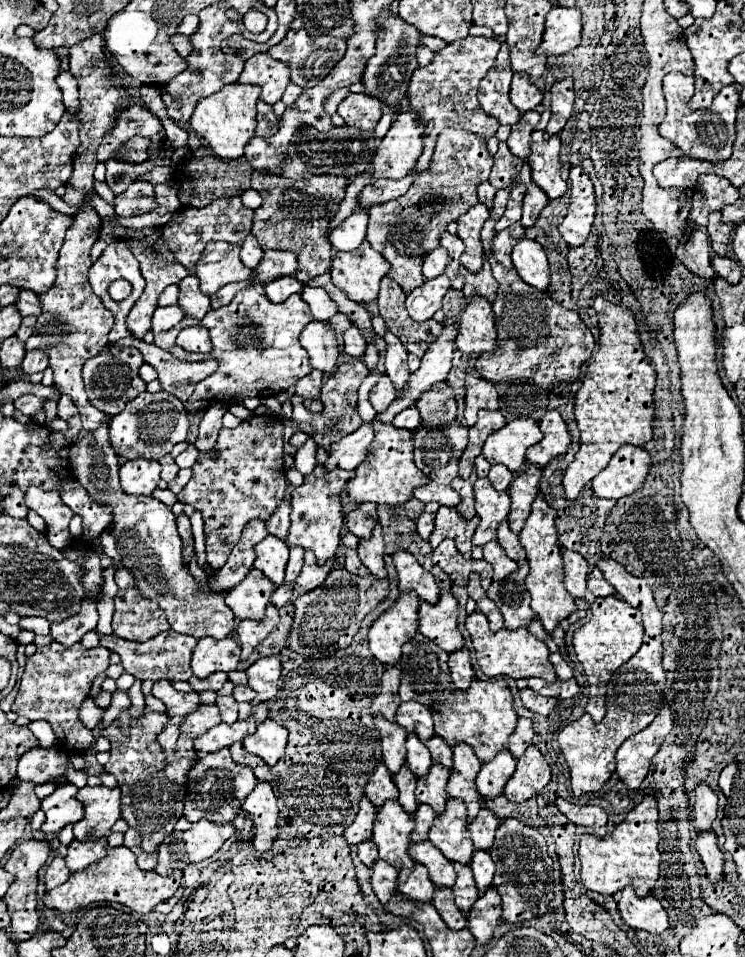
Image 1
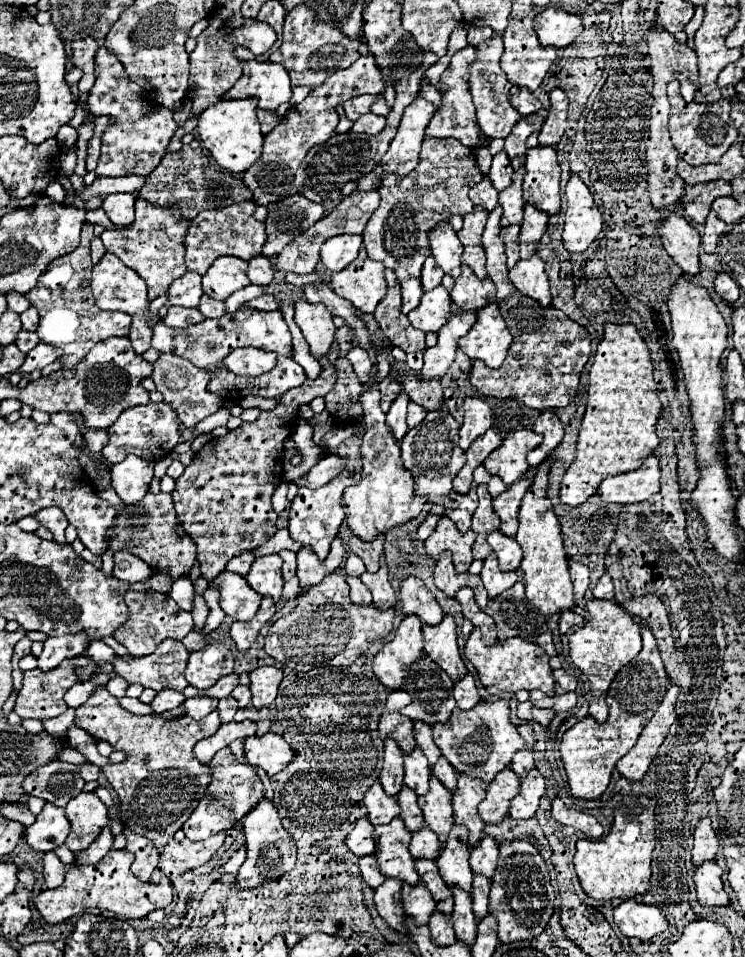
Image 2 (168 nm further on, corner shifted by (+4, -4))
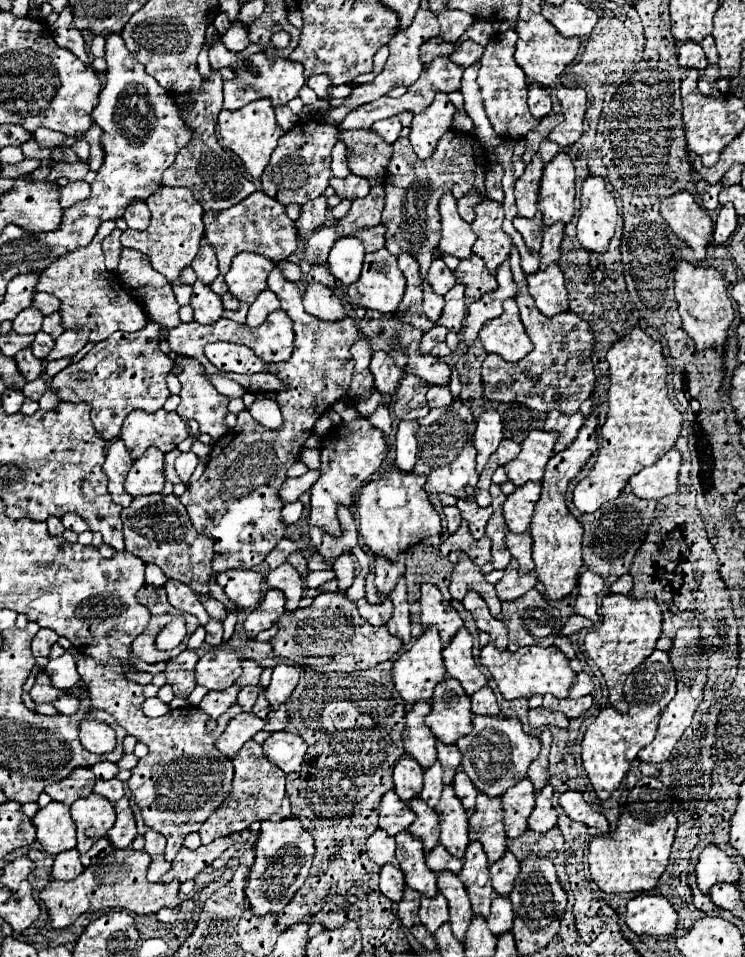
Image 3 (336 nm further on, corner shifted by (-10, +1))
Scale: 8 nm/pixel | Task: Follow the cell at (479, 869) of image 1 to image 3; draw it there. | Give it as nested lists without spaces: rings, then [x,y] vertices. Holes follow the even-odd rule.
[[[501,896],[493,898],[491,914],[487,918],[487,924],[489,924],[489,930],[495,936],[511,932],[511,928],[513,928],[513,910],[511,910],[509,898],[501,898]]]

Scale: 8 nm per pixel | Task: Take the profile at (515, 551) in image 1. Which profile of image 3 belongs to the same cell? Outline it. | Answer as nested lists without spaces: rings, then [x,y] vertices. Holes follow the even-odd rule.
[[[507,534],[507,550],[511,552],[511,556],[519,562],[519,572],[531,572],[533,570],[533,560],[531,560],[531,534]]]

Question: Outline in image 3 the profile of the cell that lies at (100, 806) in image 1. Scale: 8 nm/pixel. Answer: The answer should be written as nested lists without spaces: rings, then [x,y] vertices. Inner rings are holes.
[[[91,794],[73,802],[71,816],[77,824],[77,850],[81,854],[85,854],[99,838],[103,838],[115,822],[113,804],[99,794]]]

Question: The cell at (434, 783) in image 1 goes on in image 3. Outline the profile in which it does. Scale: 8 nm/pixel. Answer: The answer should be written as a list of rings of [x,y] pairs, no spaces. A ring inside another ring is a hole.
[[[445,786],[441,800],[435,808],[441,822],[441,844],[455,858],[465,856],[465,848],[469,844],[467,830],[467,812],[459,804],[459,798],[453,792],[453,786]]]

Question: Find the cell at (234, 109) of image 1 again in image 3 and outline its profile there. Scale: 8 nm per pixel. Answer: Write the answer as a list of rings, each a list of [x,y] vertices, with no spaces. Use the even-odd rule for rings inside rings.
[[[255,100],[255,102],[247,104],[245,108],[237,110],[237,112],[221,110],[221,114],[219,114],[219,132],[221,132],[223,144],[227,148],[231,148],[241,158],[243,166],[247,168],[247,172],[253,178],[259,178],[263,174],[263,170],[269,164],[271,152],[277,148],[277,140],[285,134],[285,130],[279,126],[279,122],[273,114],[271,100]]]

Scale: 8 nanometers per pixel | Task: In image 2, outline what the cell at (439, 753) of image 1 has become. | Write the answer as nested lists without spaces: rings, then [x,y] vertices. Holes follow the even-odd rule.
[[[439,757],[433,771],[431,771],[447,789],[453,791],[453,787],[457,785],[457,771],[453,769],[453,765],[449,765],[449,761],[445,761],[445,757]]]

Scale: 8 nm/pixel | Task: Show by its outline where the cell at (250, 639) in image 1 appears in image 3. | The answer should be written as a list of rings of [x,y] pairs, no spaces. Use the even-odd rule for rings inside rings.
[[[269,588],[263,596],[263,600],[259,602],[259,606],[247,616],[245,620],[245,632],[249,636],[255,636],[267,628],[271,628],[277,618],[285,612],[285,596],[283,592]]]

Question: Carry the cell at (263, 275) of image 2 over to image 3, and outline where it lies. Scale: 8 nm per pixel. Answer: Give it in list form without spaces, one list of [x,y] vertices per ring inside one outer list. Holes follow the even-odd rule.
[[[279,268],[269,274],[269,290],[277,294],[281,310],[285,310],[293,320],[295,348],[289,360],[283,364],[265,364],[249,348],[229,342],[207,344],[205,348],[205,356],[221,372],[271,372],[287,386],[287,390],[281,390],[275,398],[283,414],[283,424],[277,430],[269,430],[255,422],[249,412],[239,412],[237,426],[229,430],[231,434],[213,446],[211,458],[201,478],[189,484],[185,494],[179,498],[187,508],[187,514],[197,532],[205,534],[215,544],[215,572],[223,572],[227,568],[255,568],[279,544],[285,534],[285,524],[281,522],[283,504],[279,500],[279,486],[287,478],[285,472],[297,462],[303,442],[313,434],[317,418],[321,418],[331,408],[331,404],[347,394],[353,378],[355,362],[349,348],[359,338],[355,320],[343,316],[343,320],[325,322],[307,314],[303,310],[301,292],[293,282],[281,276]]]

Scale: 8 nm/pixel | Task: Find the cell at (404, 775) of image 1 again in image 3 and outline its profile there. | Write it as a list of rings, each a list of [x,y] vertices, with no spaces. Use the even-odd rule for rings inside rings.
[[[413,798],[409,808],[417,814],[415,822],[409,828],[409,834],[423,842],[423,850],[427,854],[439,844],[439,818],[437,818],[437,812],[431,810],[421,798]]]

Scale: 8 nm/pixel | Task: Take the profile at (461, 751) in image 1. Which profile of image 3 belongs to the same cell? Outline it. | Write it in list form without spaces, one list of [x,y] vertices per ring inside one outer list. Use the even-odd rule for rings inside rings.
[[[477,796],[477,810],[469,818],[469,838],[483,844],[489,862],[499,860],[507,852],[507,834],[503,828],[501,798]]]

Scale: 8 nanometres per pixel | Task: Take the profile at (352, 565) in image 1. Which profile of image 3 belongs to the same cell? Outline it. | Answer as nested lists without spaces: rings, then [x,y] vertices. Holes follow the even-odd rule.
[[[361,598],[357,602],[357,608],[359,608],[359,614],[371,624],[371,626],[383,626],[387,624],[387,620],[391,618],[391,612],[393,612],[393,604],[389,600],[385,600],[385,604],[369,604],[365,598]]]

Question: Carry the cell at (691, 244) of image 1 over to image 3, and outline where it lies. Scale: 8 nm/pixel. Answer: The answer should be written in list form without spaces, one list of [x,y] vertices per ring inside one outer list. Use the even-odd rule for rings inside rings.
[[[687,190],[677,192],[661,200],[659,212],[671,230],[693,248],[695,258],[705,260],[705,250],[713,236],[713,222],[695,198]]]

